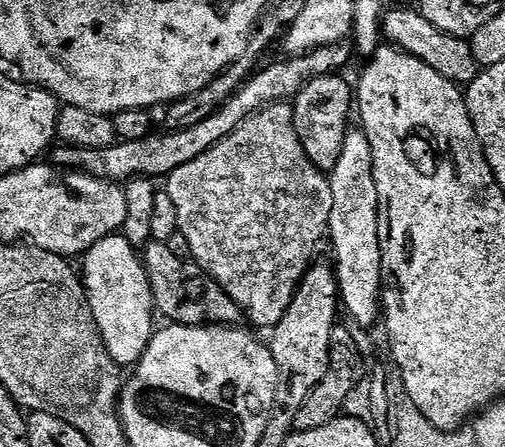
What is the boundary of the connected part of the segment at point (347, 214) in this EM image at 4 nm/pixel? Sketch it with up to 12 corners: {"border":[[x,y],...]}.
{"border":[[346,133],[329,172],[328,243],[341,306],[380,319],[382,242],[372,145]]}

